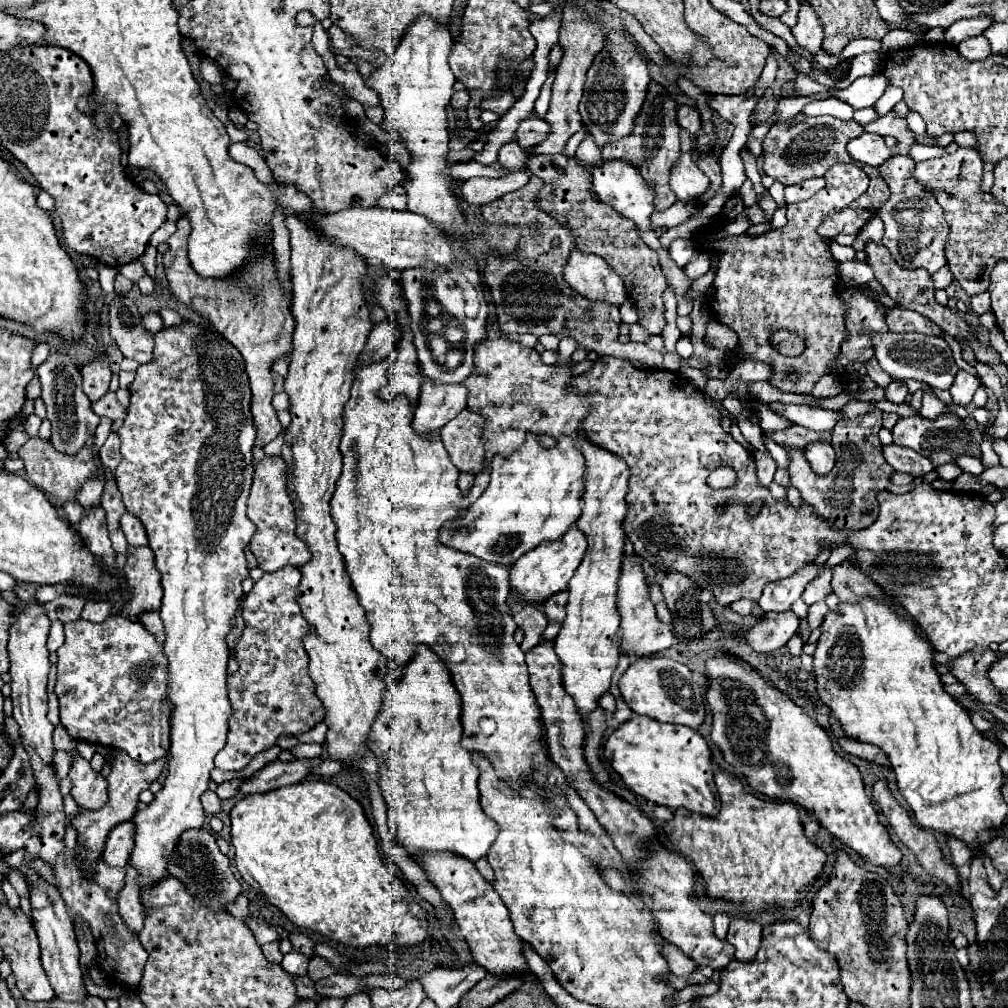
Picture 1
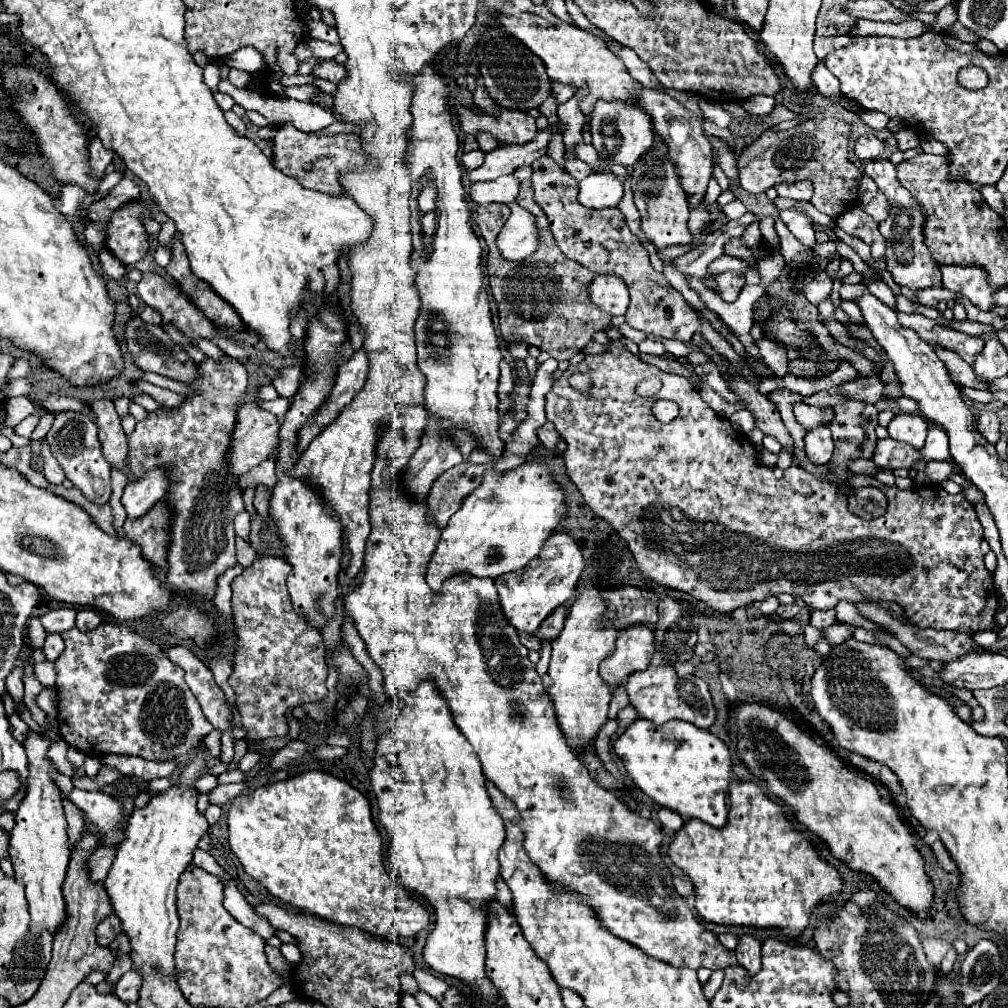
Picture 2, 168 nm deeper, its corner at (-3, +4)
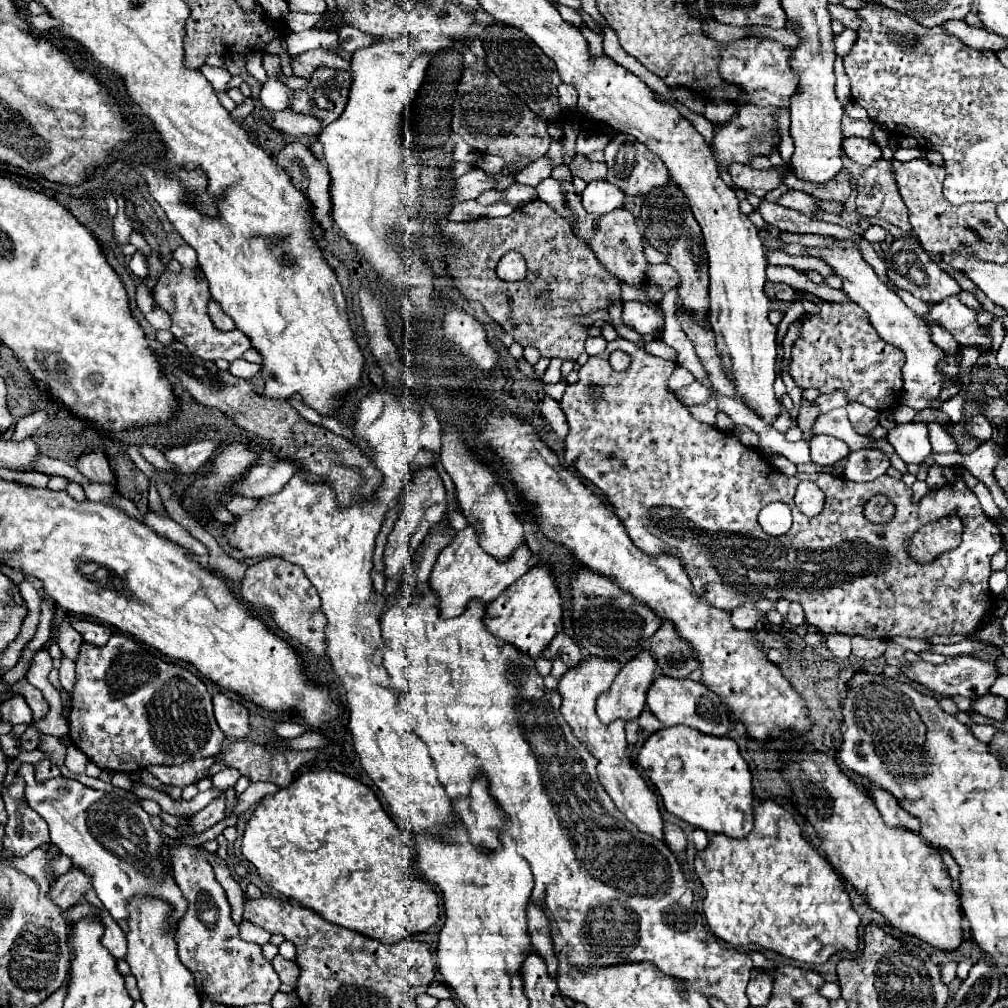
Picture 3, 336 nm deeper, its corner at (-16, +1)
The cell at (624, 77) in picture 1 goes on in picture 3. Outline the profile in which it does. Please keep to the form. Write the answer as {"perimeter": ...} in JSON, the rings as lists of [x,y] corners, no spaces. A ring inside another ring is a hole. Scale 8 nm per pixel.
{"perimeter":[[[618,133],[618,137],[614,137],[606,149],[606,165],[608,165],[608,177],[606,181],[616,185],[618,189],[624,191],[624,195],[628,197],[636,197],[636,195],[646,195],[650,193],[654,187],[666,185],[670,181],[668,169],[664,167],[664,163],[660,161],[660,157],[656,157],[654,153],[648,153],[646,145],[634,141],[632,137],[628,137],[626,133]]]}

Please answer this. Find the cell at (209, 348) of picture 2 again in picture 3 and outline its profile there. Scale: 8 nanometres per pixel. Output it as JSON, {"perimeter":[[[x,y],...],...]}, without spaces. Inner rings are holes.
{"perimeter":[[[244,359],[234,361],[232,367],[230,367],[230,373],[232,373],[234,377],[242,377],[242,379],[246,379],[246,381],[250,381],[258,371],[260,371],[260,367],[258,367],[256,363],[248,363],[248,361],[244,361]]]}

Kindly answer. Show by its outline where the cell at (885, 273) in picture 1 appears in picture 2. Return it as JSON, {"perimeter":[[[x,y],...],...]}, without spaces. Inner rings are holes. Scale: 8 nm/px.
{"perimeter":[[[851,208],[837,218],[837,226],[851,236],[857,236],[871,248],[873,260],[885,260],[885,238],[879,234],[877,222],[861,208]]]}

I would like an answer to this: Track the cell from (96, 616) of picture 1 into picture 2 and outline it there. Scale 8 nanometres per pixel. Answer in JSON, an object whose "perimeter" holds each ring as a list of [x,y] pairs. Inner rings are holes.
{"perimeter":[[[79,608],[77,612],[77,628],[83,632],[89,632],[93,628],[97,628],[103,622],[103,614],[99,610],[93,608]]]}

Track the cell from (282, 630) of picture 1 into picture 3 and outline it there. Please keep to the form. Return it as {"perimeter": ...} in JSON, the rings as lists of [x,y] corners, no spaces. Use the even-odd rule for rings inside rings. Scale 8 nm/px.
{"perimeter":[[[266,557],[258,563],[254,563],[242,581],[240,599],[250,605],[252,609],[268,609],[272,615],[272,621],[290,637],[298,639],[302,645],[306,645],[318,659],[326,657],[326,643],[324,643],[324,627],[326,617],[320,611],[320,597],[316,589],[312,589],[312,583],[308,577],[304,577],[304,571],[284,559],[278,557]]]}

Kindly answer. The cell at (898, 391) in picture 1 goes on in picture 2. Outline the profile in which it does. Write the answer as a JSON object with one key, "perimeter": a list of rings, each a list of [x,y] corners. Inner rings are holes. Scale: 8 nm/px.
{"perimeter":[[[871,376],[871,378],[855,378],[853,382],[849,384],[843,384],[841,390],[849,396],[849,398],[855,398],[855,400],[863,400],[863,402],[869,402],[869,404],[875,404],[879,400],[885,398],[885,388],[887,384],[883,384],[879,380],[879,376]]]}

